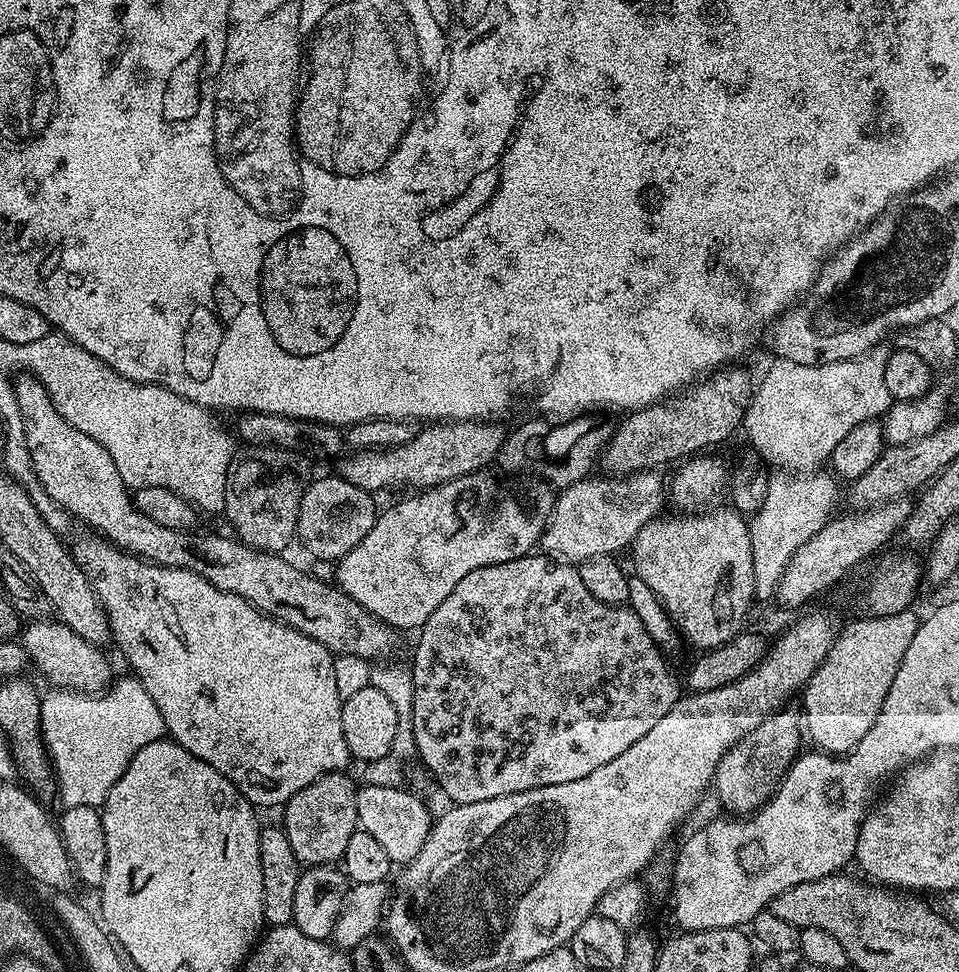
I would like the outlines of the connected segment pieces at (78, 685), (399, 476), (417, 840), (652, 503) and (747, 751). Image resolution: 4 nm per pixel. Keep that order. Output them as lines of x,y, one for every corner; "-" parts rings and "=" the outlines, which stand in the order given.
41,618
25,623
22,628
22,643
33,669
37,668
52,683
53,689
69,688
72,692
99,694
109,687
113,679
112,668
97,645
86,642
70,626
55,618
=
483,420
432,422
421,427
414,439
405,444
389,446
379,450
356,450
351,453
353,456
345,455
339,461
341,464
338,472
346,482
350,482
354,486
373,494
379,494
383,488
408,488
404,490
436,488
440,484
457,480
463,476
471,476
474,472
487,469
487,464
491,460
493,463
499,457
500,447
504,444
506,432
505,429
500,429
496,424
499,423
485,422
=
364,784
356,794
356,809
358,818
356,819
359,831
370,834
383,848
386,854
390,854
393,865
407,866
411,860
426,846
426,838
430,834
434,823
434,816
428,813
428,808
412,792
407,792
407,787
401,786
374,786
373,784
=
656,470
634,472
630,476
609,478
593,475
574,482
555,497
552,515
544,527
542,548
549,557
564,562
583,562
612,558
631,545
642,526
657,519
660,503
666,500
666,480
=
781,710
767,716
760,725
745,738
736,743
722,758
722,762
716,768
714,781
714,793
720,799
720,804
728,814
751,814
757,808
761,808
776,792
776,787
784,779
788,767
801,755
800,732
802,736
802,716
799,711
788,712

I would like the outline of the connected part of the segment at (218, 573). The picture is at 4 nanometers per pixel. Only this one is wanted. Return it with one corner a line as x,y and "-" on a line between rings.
20,374
15,377
12,389
18,398
18,414
22,414
22,426
26,434
26,446
30,450
32,473
34,480
53,504
64,509
65,513
77,516
90,524
101,537
111,541
117,548
123,549
131,556
138,556
141,560
148,560
151,564
161,564
167,568
185,568
218,586
218,590
238,594
246,602
253,604
260,612
279,620
288,628
306,634
306,638
314,638
314,642
322,642
336,656
354,654
371,662
380,662
383,656
392,650
393,629
382,623
374,614
370,614
354,598
350,598
335,583
320,580
313,576
311,571
291,564
280,554
260,552
257,548
250,548
239,540
228,536
215,536
208,532
203,536
197,530
181,530
170,526
158,526
151,518
146,518
136,508
133,493
128,485
122,482
118,474
118,466
114,466
114,458
90,438
90,434
82,434
78,426
70,426
62,414
58,414
58,406
50,398
46,386
38,382
36,376

